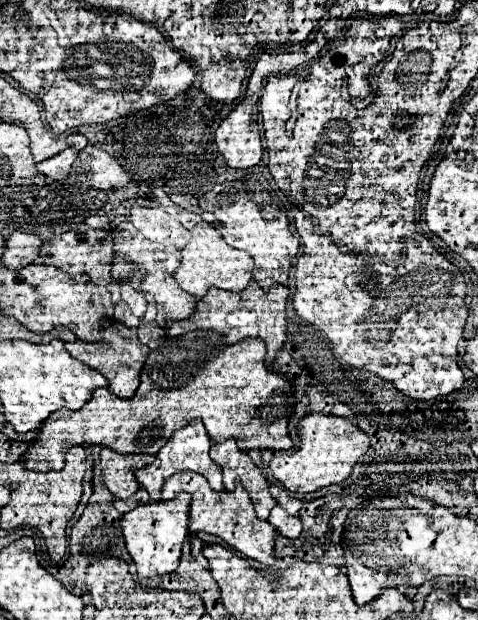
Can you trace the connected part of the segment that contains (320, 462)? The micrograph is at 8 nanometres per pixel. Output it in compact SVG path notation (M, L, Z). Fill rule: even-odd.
M323 413L305 415L299 421L297 435L299 435L299 449L293 451L291 455L273 457L269 463L273 477L287 491L293 493L313 493L321 487L343 483L351 475L351 469L357 463L357 459L369 449L369 437L349 419L335 415Z

